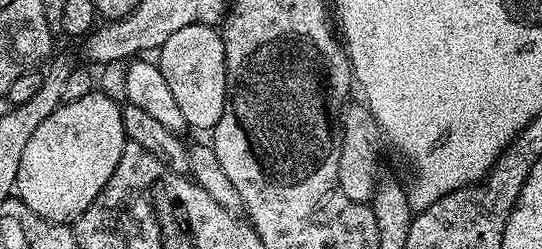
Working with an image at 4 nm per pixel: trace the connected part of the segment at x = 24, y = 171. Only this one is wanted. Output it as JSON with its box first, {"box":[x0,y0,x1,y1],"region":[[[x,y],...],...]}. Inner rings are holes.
{"box":[16,89,127,225],"region":[[[101,89],[88,92],[80,101],[63,103],[36,128],[36,133],[24,145],[24,154],[20,157],[16,195],[22,198],[22,203],[27,212],[39,215],[49,223],[64,223],[73,225],[88,205],[108,185],[108,177],[112,177],[112,169],[116,169],[116,161],[120,161],[120,153],[127,145],[122,120],[122,107],[110,95],[105,95]]]}

